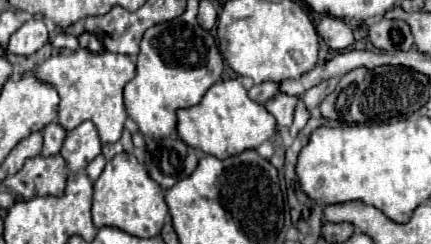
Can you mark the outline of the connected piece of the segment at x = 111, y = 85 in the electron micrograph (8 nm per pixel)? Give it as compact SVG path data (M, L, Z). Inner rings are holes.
M78 49L72 53L60 51L48 57L34 69L38 81L52 85L60 95L58 105L58 123L70 131L82 121L92 121L100 133L102 143L116 143L122 135L126 121L126 107L122 99L124 85L134 77L136 65L128 55L118 53L92 53L88 49Z

